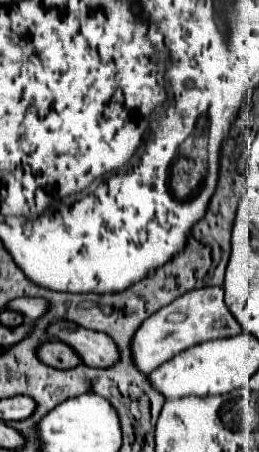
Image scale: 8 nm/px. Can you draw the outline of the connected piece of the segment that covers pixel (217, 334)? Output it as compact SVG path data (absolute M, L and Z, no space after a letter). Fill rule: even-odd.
M211 286L211 288L201 288L201 290L191 290L185 296L173 300L171 304L167 304L165 308L161 308L159 312L155 312L153 316L149 316L141 328L137 330L135 338L133 338L133 358L135 364L141 372L153 372L155 368L159 368L161 364L165 364L167 360L171 360L173 356L177 356L179 352L207 342L207 340L215 340L215 338L229 338L229 336L237 336L241 334L243 328L241 324L233 318L233 314L227 310L225 302L223 302L223 288ZM171 312L185 312L187 318L181 324L173 324L167 320L167 314Z

